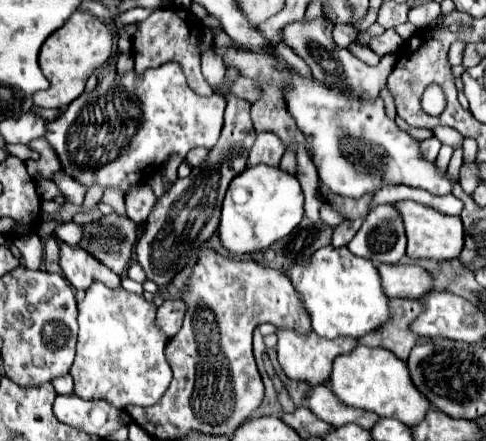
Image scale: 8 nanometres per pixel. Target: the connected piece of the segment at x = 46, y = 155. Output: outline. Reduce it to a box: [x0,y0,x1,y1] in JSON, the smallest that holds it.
[25,137,61,179]

